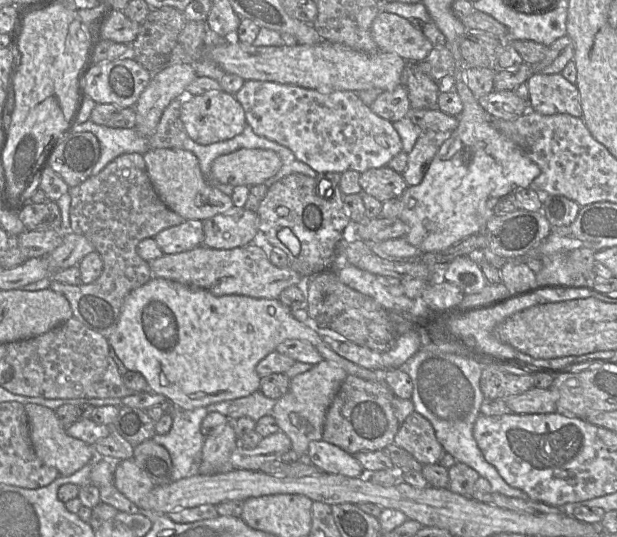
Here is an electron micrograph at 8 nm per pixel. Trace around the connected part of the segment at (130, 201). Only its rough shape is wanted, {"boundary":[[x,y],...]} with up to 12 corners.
{"boundary":[[143,155],[69,188],[70,232],[102,258],[90,284],[52,279],[74,318],[108,339],[151,279],[138,243],[185,219]]}

